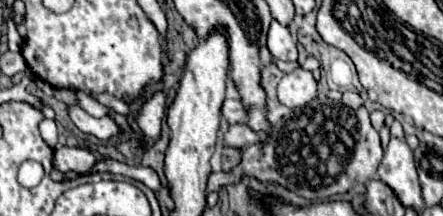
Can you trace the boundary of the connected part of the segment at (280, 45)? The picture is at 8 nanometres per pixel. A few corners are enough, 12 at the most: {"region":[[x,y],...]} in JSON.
{"region":[[276,19],[268,29],[268,49],[280,61],[298,59],[296,41]]}

